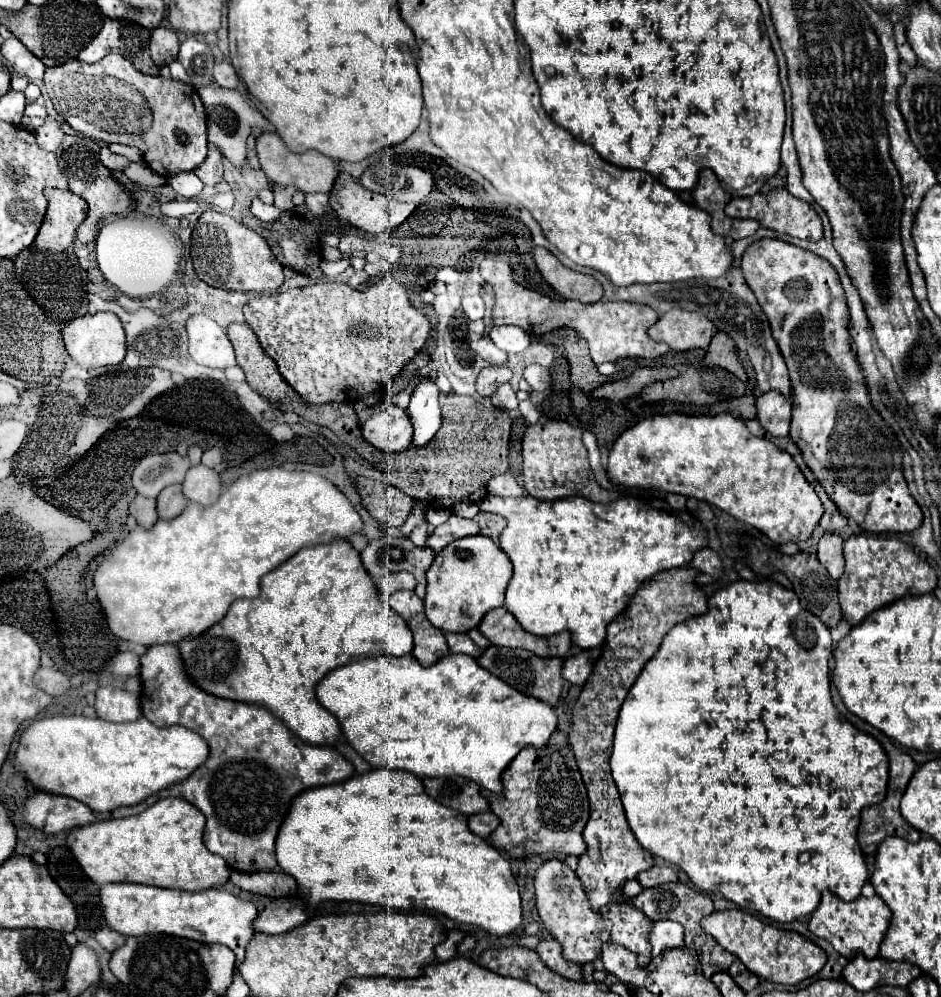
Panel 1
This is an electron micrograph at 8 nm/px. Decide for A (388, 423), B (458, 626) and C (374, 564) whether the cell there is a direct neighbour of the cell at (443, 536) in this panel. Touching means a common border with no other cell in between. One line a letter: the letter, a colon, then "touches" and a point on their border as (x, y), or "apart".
A: apart
B: touches (457, 540)
C: touches (431, 548)

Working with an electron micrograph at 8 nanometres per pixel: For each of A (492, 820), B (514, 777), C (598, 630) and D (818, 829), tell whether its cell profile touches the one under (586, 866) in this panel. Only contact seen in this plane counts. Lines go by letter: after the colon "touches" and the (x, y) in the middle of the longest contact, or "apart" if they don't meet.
A: apart
B: touches (586, 794)
C: touches (633, 594)
D: touches (614, 733)

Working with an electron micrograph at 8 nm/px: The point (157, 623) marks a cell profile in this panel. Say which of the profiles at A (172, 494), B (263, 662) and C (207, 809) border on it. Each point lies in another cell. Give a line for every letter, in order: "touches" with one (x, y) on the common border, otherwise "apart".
A: touches (175, 516)
B: touches (259, 585)
C: touches (162, 643)

